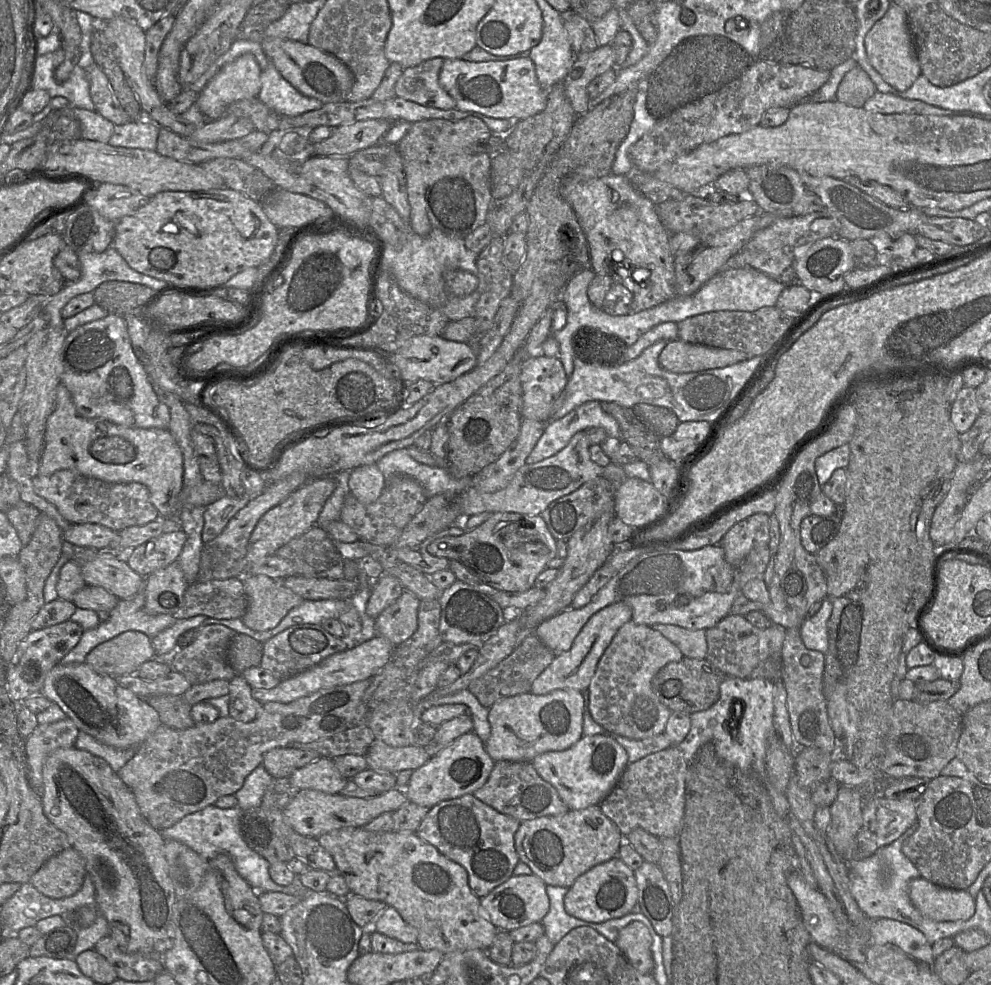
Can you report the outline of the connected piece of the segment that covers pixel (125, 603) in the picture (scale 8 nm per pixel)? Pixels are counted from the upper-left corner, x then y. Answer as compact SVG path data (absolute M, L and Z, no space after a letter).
M133 599L119 600L115 608L109 612L108 619L101 621L97 627L84 631L79 643L63 658L61 662L64 664L84 663L87 655L95 647L125 633L123 631L134 630L141 632L152 639L163 630L174 625L176 621L177 620L169 614L151 616L145 612L145 608L144 611L136 609Z

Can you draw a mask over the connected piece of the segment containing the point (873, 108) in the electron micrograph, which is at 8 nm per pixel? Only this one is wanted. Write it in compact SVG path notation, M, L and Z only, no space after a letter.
M876 92L873 97L865 102L863 108L868 112L894 114L924 114L939 116L969 115L975 113L970 111L952 111L929 105L920 100L907 100L889 93Z

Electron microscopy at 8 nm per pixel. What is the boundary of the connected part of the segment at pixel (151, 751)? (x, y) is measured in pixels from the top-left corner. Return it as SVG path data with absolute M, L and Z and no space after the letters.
M363 680L320 689L290 703L267 702L263 704L259 716L249 723L230 716L220 717L210 724L195 723L185 730L173 729L162 723L117 774L134 793L140 811L148 823L155 830L163 831L185 816L214 805L220 797L234 795L252 771L262 765L266 752L293 743L311 743L332 737L355 725L367 724L367 706L362 698L369 682L370 680Z

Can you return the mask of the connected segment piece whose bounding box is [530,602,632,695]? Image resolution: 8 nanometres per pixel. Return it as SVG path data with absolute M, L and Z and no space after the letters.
M622 602L611 604L595 613L576 636L570 650L556 655L552 663L535 679L530 692L535 695L544 695L561 689L588 691L605 650L618 630L630 620L632 620L632 608Z

